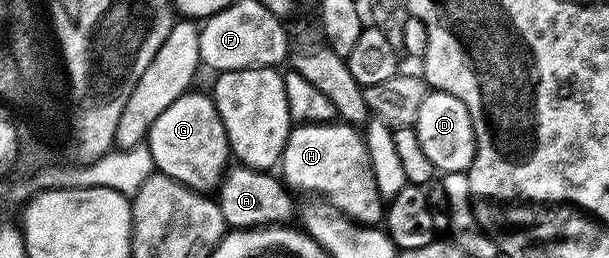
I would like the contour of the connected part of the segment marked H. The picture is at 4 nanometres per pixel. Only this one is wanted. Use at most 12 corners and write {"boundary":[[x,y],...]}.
{"boundary":[[290,128],[287,188],[363,225],[384,219],[363,132]]}

